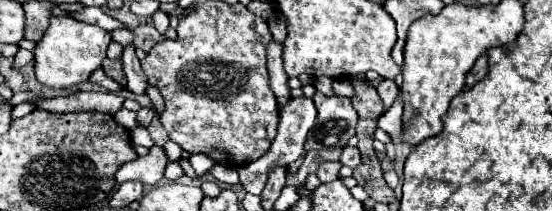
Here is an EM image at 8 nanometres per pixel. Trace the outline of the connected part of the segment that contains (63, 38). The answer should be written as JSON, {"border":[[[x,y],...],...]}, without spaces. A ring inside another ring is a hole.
{"border":[[[53,17],[47,33],[37,43],[35,53],[35,77],[41,85],[53,89],[71,89],[87,81],[89,75],[101,67],[107,47],[111,43],[111,33],[71,17]]]}

